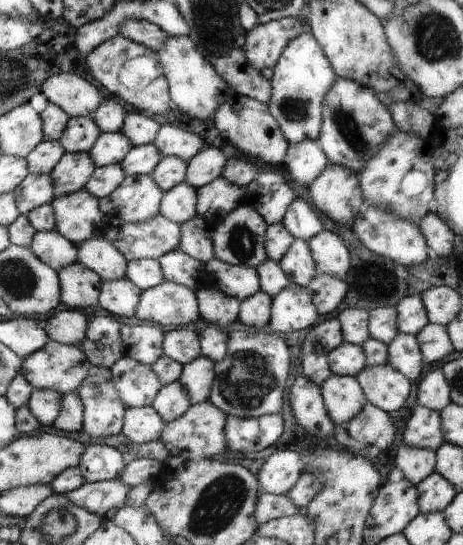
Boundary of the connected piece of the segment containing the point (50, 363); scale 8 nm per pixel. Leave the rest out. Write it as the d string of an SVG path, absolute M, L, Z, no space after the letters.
M51 340L47 347L37 351L25 360L23 371L27 379L37 389L52 389L63 394L77 392L86 382L92 368L91 360L83 347L76 345L65 345Z

